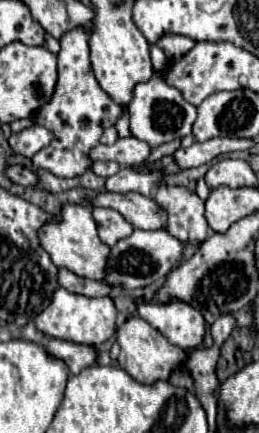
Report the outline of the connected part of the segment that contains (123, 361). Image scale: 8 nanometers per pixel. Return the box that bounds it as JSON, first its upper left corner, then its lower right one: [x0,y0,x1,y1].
[115,316,187,384]

